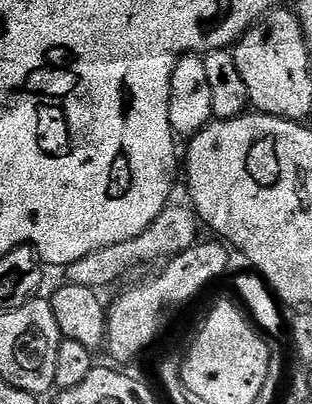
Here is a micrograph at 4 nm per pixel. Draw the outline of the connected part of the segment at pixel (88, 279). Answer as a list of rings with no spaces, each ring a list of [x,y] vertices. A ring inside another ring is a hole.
[[[172,203],[163,209],[155,221],[144,232],[137,234],[137,238],[129,238],[129,242],[117,242],[113,246],[105,246],[77,262],[66,265],[66,279],[77,286],[89,286],[96,290],[104,290],[114,280],[125,275],[130,268],[138,264],[147,264],[150,260],[162,261],[164,258],[179,256],[189,250],[200,239],[200,221],[190,207]],[[163,256],[163,257],[162,257]]]

